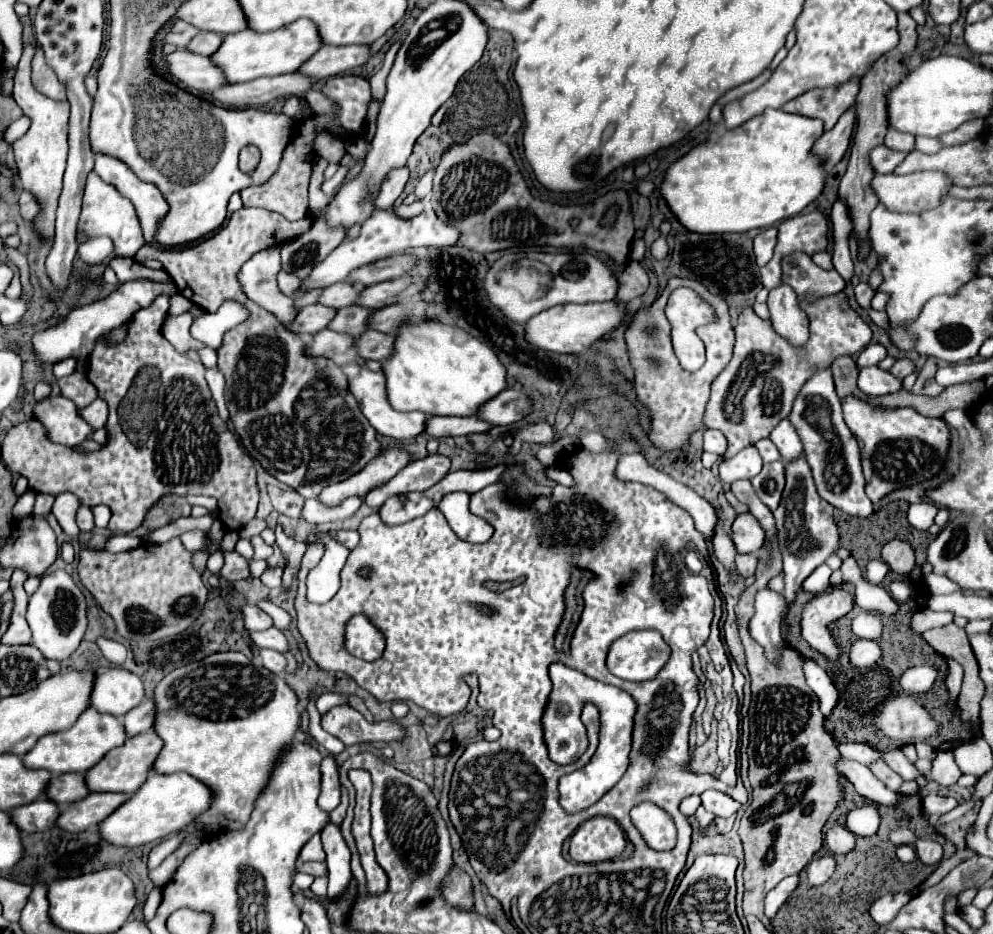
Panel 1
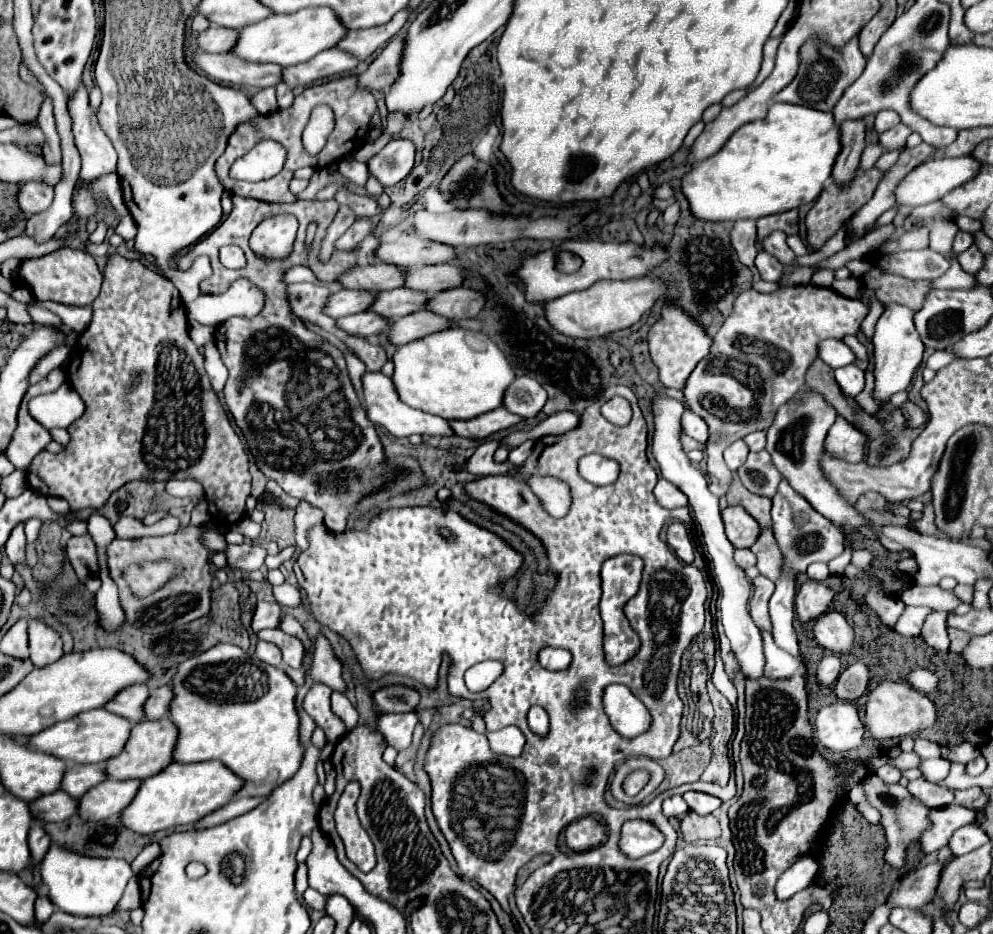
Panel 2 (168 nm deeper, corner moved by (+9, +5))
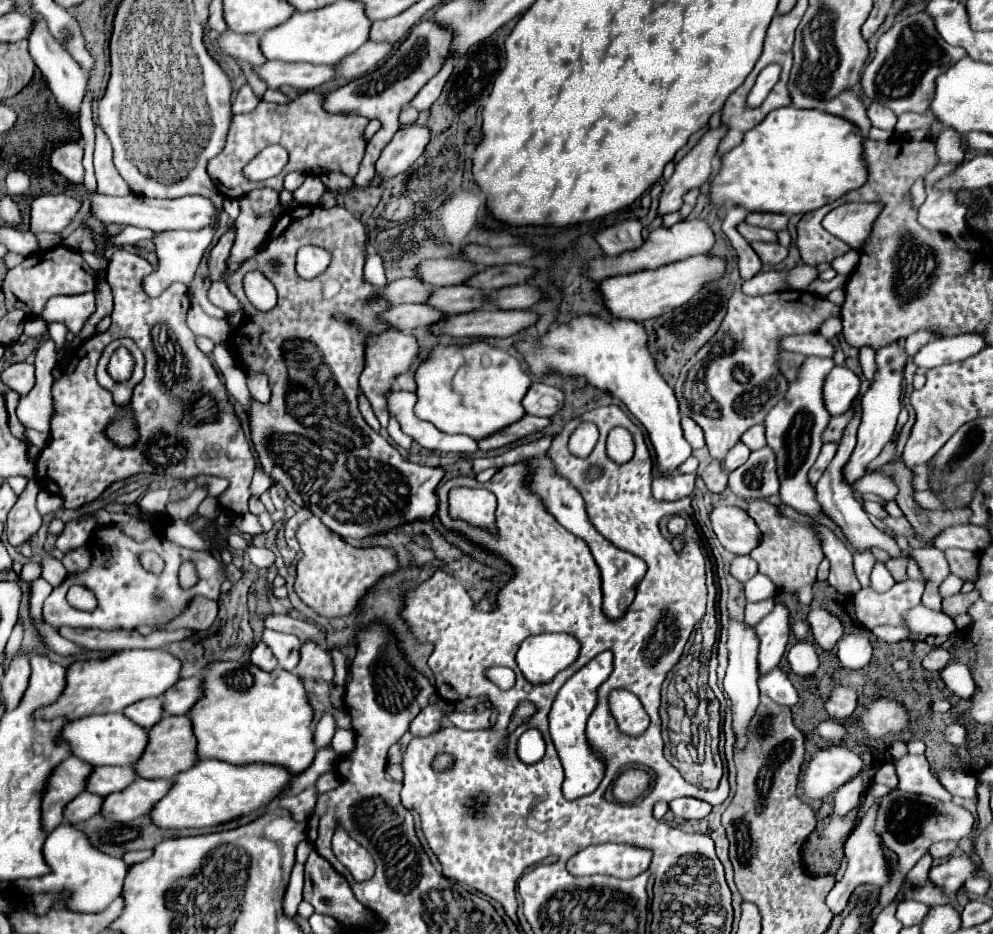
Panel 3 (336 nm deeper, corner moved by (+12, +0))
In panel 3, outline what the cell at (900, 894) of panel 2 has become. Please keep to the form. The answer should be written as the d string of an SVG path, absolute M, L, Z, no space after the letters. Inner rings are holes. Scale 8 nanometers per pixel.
M961 853L961 855L951 857L949 861L937 865L937 867L931 867L929 881L935 887L939 887L945 895L951 895L965 883L965 879L969 879L973 875L975 875L973 861L969 859L967 853Z

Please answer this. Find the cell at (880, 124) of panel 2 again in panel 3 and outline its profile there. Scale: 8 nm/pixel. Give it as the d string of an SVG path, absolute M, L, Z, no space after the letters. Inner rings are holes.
M871 103L871 107L867 109L867 115L869 115L873 127L877 127L877 129L893 131L893 127L895 127L895 123L897 123L895 113L893 113L891 109L885 109L883 105L873 105L873 103Z

